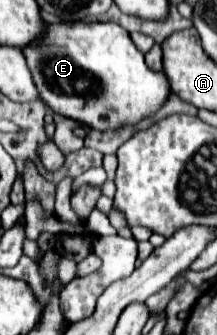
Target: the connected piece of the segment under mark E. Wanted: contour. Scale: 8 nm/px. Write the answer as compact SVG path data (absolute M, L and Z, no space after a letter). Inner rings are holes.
M76 22L76 24L50 24L40 42L32 42L24 50L28 68L32 70L34 84L40 90L40 98L58 114L72 118L94 130L118 130L138 124L152 116L172 96L168 78L164 72L150 70L144 62L144 54L130 40L130 34L114 22Z

